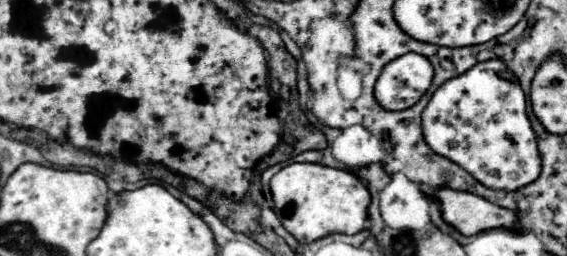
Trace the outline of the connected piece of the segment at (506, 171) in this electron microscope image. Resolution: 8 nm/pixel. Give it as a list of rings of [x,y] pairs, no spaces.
[[[489,59],[473,65],[461,77],[445,81],[423,111],[423,137],[427,145],[441,157],[451,157],[453,163],[471,173],[479,183],[491,189],[515,191],[533,183],[541,173],[541,157],[537,137],[527,119],[526,96],[517,79],[507,79],[507,69],[501,59]]]

